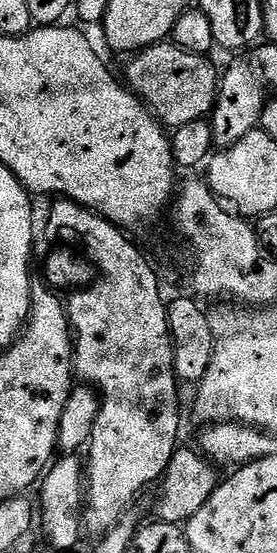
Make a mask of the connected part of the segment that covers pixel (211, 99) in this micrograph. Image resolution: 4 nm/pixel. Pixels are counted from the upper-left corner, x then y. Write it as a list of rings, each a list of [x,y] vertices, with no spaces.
[[[173,41],[158,42],[146,50],[140,50],[129,59],[124,82],[150,108],[150,113],[162,123],[163,127],[175,128],[193,121],[205,119],[213,111],[218,99],[220,70],[210,63],[209,57],[193,54],[174,45]]]

